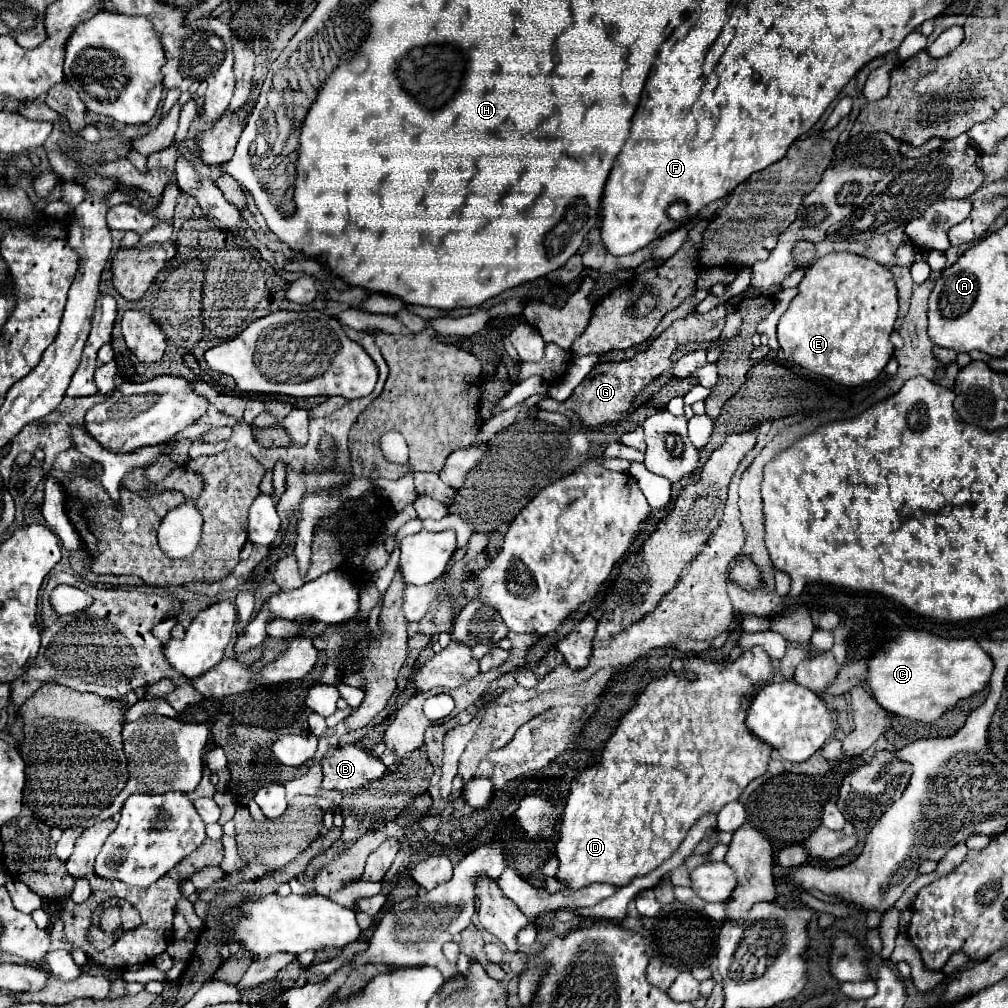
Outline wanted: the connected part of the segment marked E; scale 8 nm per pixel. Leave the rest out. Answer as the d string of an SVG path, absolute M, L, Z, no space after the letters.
M829 253L807 269L803 281L799 283L799 295L791 301L789 309L779 319L777 339L785 359L839 385L857 387L873 381L891 359L893 345L889 337L895 329L897 311L899 305L895 279L887 267L853 253Z

